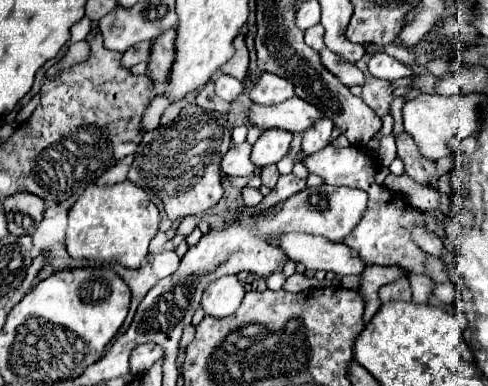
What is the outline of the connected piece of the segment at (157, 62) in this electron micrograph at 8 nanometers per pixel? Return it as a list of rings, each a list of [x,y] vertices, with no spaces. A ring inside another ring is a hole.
[[[171,28],[153,40],[151,54],[147,60],[147,74],[151,76],[153,82],[165,84],[167,72],[171,70],[171,60],[175,58],[173,42],[175,42],[175,30],[171,30]]]

